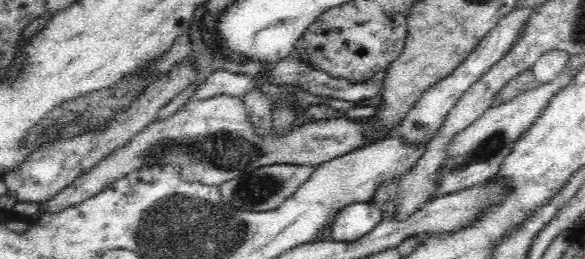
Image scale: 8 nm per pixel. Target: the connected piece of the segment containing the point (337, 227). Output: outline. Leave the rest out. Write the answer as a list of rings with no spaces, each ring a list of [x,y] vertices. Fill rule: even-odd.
[[[371,201],[349,203],[334,216],[329,236],[335,242],[353,242],[369,234],[383,219],[381,208]]]

